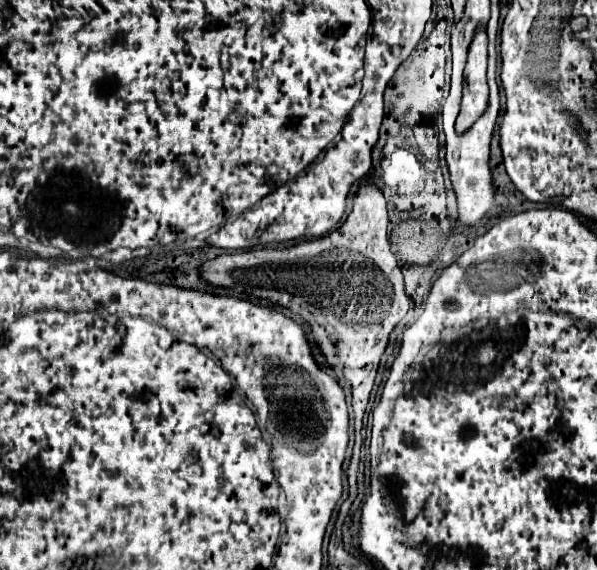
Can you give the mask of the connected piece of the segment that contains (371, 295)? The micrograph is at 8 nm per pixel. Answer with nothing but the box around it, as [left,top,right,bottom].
[199,185,409,521]

